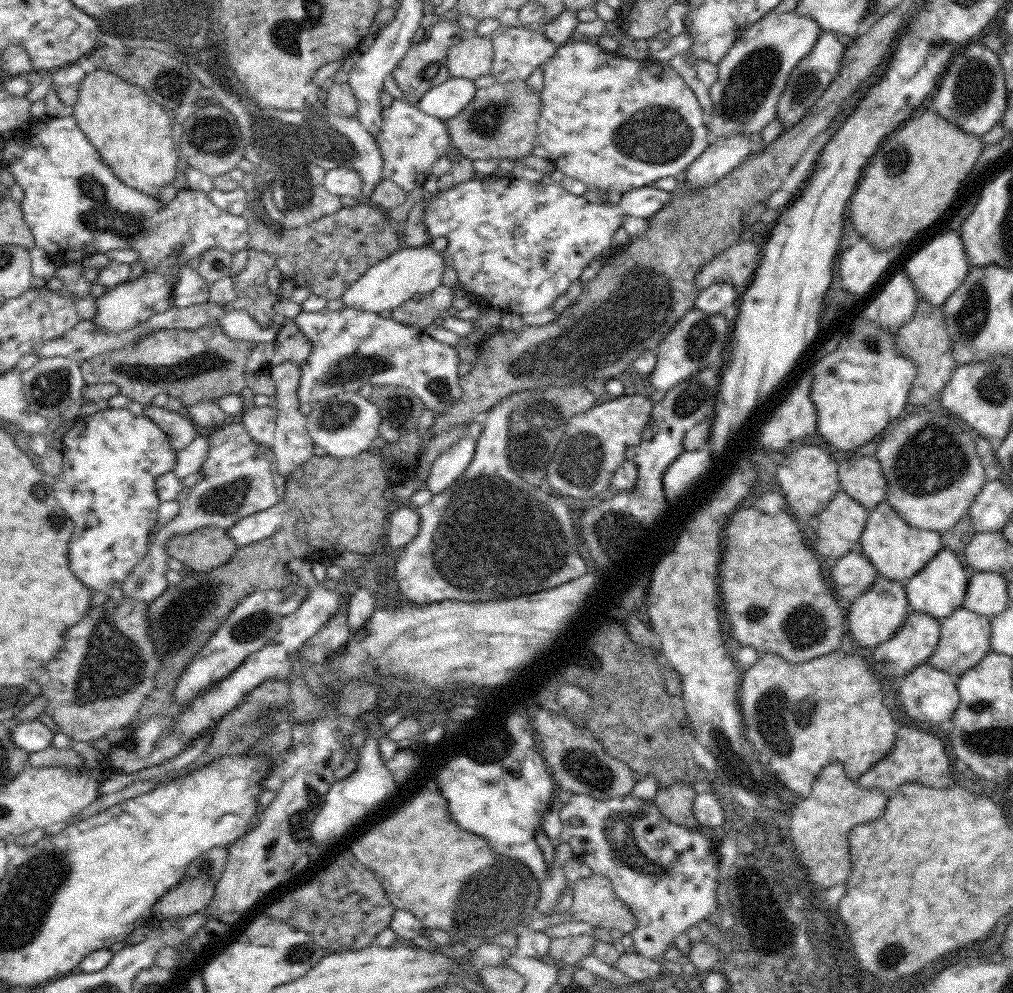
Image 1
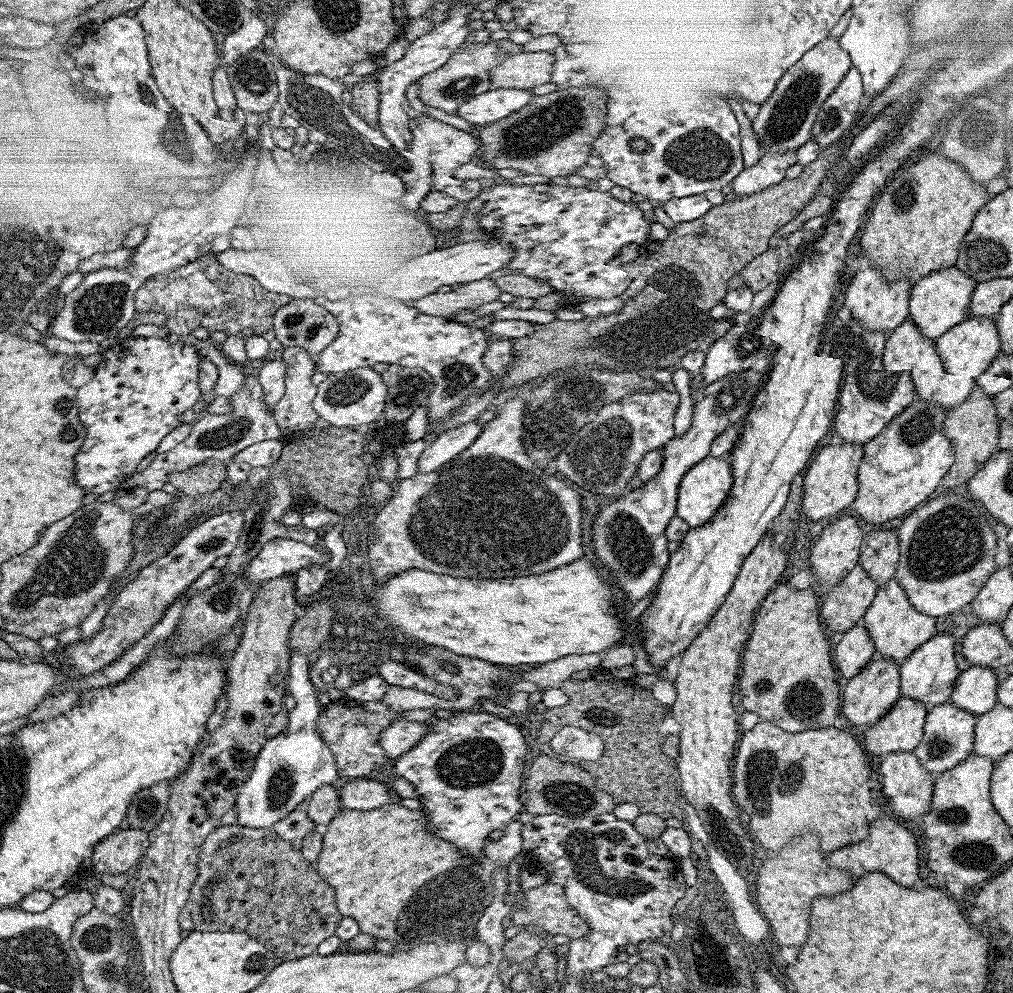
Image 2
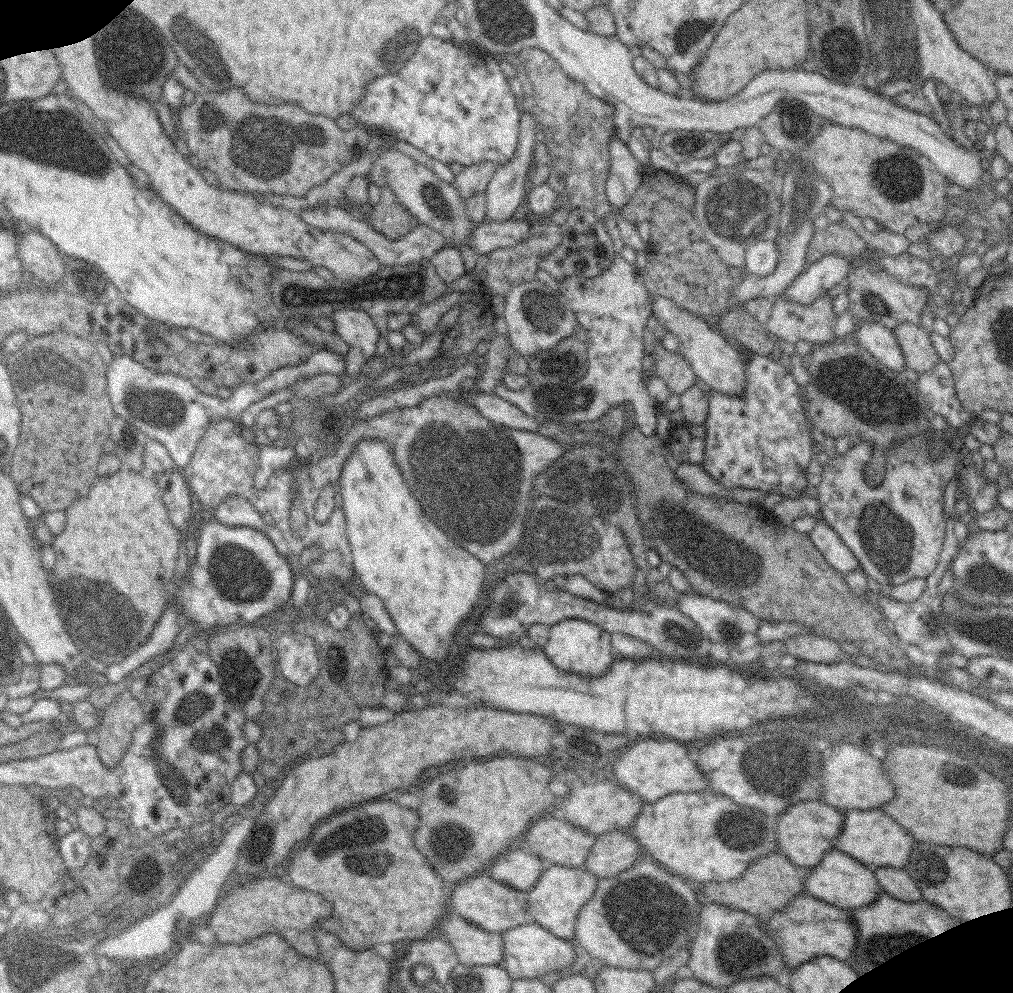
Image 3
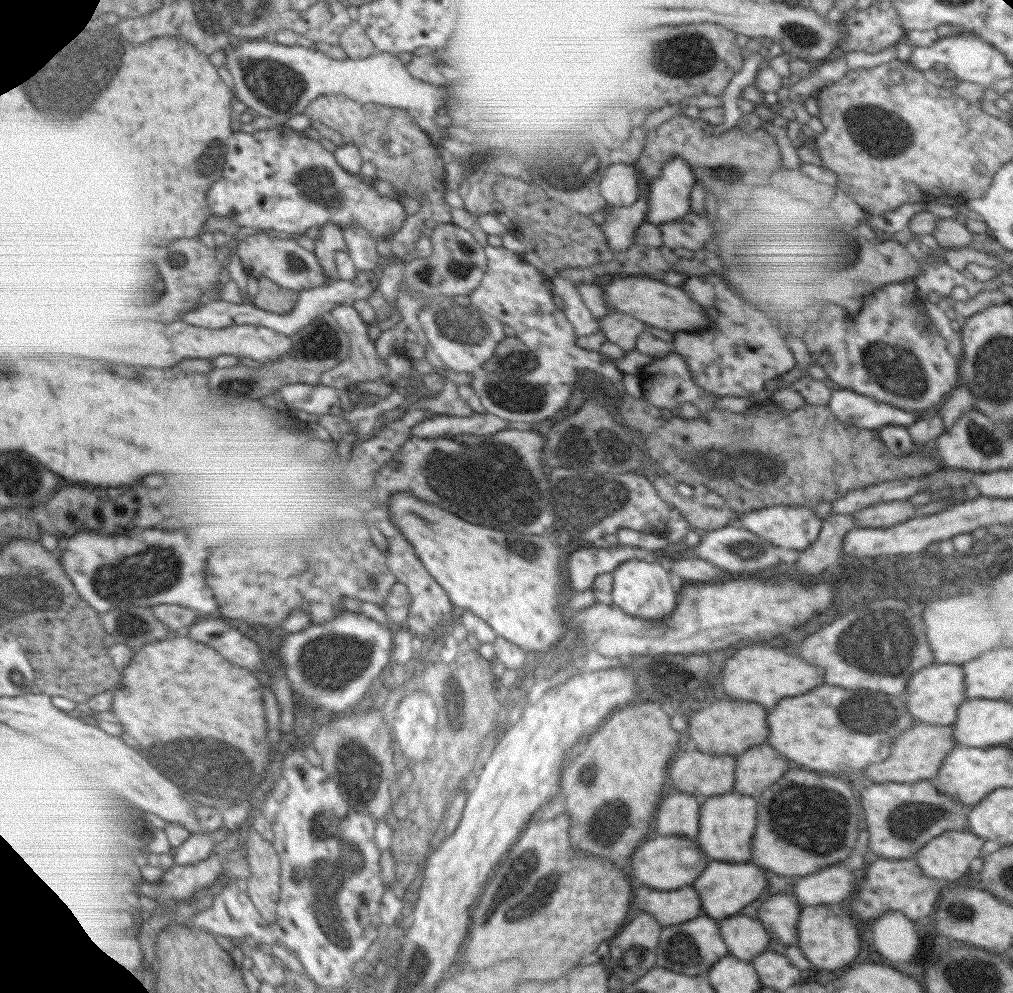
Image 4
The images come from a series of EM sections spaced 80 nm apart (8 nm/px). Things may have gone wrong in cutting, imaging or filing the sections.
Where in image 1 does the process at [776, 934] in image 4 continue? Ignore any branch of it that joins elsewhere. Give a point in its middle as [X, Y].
[987, 552]

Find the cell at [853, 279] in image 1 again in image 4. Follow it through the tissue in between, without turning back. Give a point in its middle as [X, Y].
[961, 630]

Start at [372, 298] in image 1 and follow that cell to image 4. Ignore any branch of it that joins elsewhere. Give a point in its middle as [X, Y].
[668, 307]

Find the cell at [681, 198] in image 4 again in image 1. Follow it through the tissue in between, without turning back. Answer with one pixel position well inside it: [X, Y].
[390, 46]

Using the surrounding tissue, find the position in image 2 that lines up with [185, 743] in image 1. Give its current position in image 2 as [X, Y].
[123, 652]

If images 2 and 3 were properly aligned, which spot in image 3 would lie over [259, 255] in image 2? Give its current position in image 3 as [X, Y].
[631, 161]

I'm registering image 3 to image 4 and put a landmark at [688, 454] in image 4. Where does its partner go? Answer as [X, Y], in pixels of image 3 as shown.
[674, 526]

